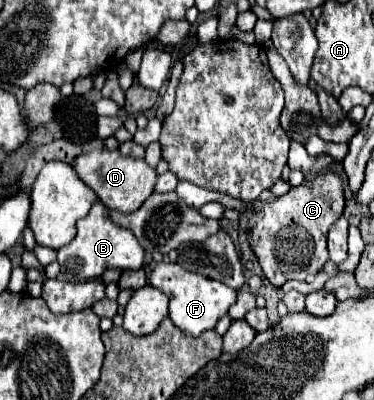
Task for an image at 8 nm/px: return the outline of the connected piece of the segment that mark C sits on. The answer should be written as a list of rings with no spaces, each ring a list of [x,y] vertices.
[[[335,173],[307,177],[303,185],[291,187],[287,195],[273,201],[261,201],[247,221],[249,245],[273,287],[283,287],[287,281],[305,281],[309,273],[317,273],[329,261],[327,231],[343,215],[343,181]]]

